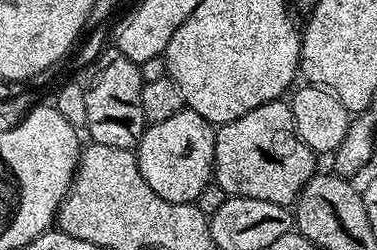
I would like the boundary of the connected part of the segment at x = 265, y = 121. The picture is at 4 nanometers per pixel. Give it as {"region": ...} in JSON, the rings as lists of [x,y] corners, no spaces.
{"region":[[[284,98],[272,99],[259,105],[259,109],[251,109],[251,113],[243,113],[243,117],[235,117],[235,121],[220,124],[216,132],[213,179],[225,190],[226,196],[251,197],[255,201],[271,201],[280,207],[289,207],[296,204],[301,190],[318,170],[318,156],[299,137],[293,108]]]}

